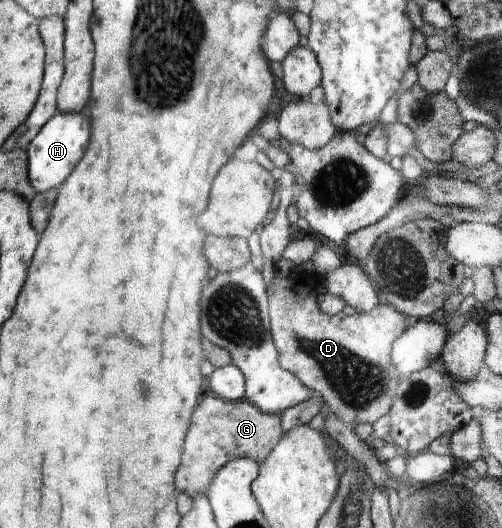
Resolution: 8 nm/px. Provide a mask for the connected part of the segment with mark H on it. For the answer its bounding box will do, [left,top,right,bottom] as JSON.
[26,113,91,192]

